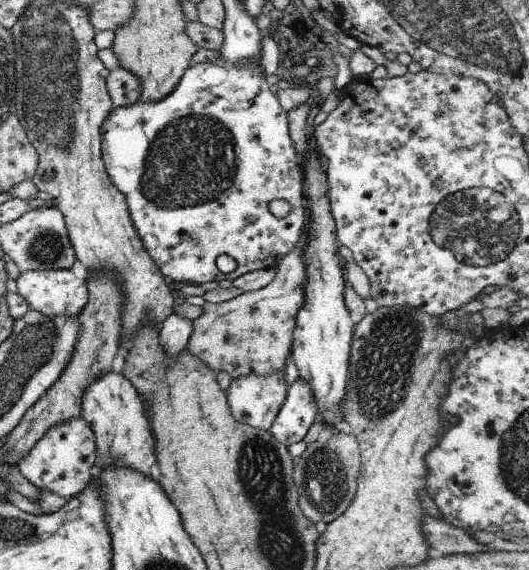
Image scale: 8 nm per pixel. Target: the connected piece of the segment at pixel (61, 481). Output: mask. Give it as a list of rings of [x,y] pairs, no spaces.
[[[80,416],[47,430],[29,450],[29,453],[21,458],[17,469],[40,491],[48,491],[63,499],[69,499],[78,494],[91,480],[94,464],[94,435],[87,422]]]

